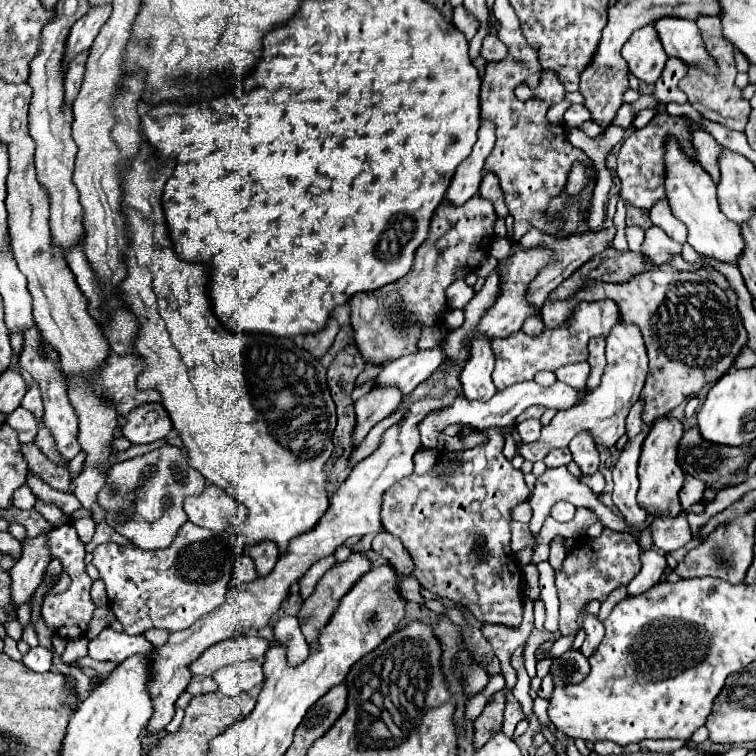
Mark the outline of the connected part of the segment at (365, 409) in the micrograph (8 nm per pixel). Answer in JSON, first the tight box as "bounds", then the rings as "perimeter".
{"bounds":[353,389,403,445],"perimeter":[[[387,389],[387,391],[369,391],[365,397],[361,397],[355,403],[355,429],[353,429],[353,445],[361,443],[365,439],[365,435],[387,415],[391,415],[391,411],[395,411],[395,407],[399,407],[403,395],[399,395],[399,391],[395,389]]]}

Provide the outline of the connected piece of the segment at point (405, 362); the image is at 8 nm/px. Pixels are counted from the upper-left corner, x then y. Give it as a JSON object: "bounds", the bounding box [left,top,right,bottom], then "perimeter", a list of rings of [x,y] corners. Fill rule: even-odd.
{"bounds":[375,345,443,395],"perimeter":[[[439,345],[429,351],[419,351],[415,355],[395,359],[377,375],[375,387],[397,387],[403,395],[407,395],[423,379],[427,379],[427,375],[431,375],[431,371],[435,371],[441,361],[443,351],[439,349]]]}

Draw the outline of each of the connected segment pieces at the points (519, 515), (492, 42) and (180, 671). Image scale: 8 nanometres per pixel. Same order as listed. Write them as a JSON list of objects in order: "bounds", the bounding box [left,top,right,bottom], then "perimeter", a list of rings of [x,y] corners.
[{"bounds":[511,501,531,523],"perimeter":[[[523,501],[523,503],[515,505],[513,511],[511,511],[511,517],[513,517],[515,521],[529,523],[529,521],[531,521],[531,505],[529,505],[529,501]]]},{"bounds":[481,37,507,61],"perimeter":[[[487,37],[487,39],[483,41],[481,57],[485,57],[487,61],[503,61],[503,59],[507,57],[507,47],[505,47],[505,43],[501,43],[499,39]]]},{"bounds":[147,395,457,733],"perimeter":[[[445,395],[441,399],[423,399],[423,403],[415,403],[415,407],[411,407],[411,411],[407,411],[407,419],[403,419],[403,423],[399,423],[383,433],[383,439],[381,439],[379,447],[373,451],[373,455],[369,455],[367,459],[363,459],[361,463],[357,463],[353,467],[347,481],[343,481],[341,487],[331,495],[329,509],[319,519],[319,523],[311,531],[289,541],[287,551],[279,555],[279,559],[269,575],[257,577],[255,581],[251,581],[247,585],[231,587],[223,605],[219,605],[215,611],[197,619],[189,629],[175,631],[169,635],[169,641],[151,655],[151,667],[153,667],[151,697],[155,699],[155,715],[151,717],[151,723],[147,725],[149,733],[163,729],[173,719],[175,701],[187,689],[187,685],[193,677],[189,667],[193,661],[199,659],[199,655],[205,649],[209,649],[211,645],[215,645],[223,639],[231,639],[237,629],[245,629],[251,633],[259,631],[261,627],[265,627],[269,623],[271,615],[279,609],[281,601],[289,595],[291,583],[301,579],[301,575],[315,561],[331,555],[335,551],[335,547],[343,545],[345,539],[349,539],[353,535],[377,535],[379,531],[383,531],[383,527],[381,527],[381,495],[395,481],[413,473],[413,455],[421,445],[419,431],[415,431],[415,423],[419,423],[419,419],[423,419],[423,415],[427,415],[427,411],[433,411],[435,407],[443,407],[443,405],[451,403],[451,399],[455,399],[455,397],[457,395]]]}]

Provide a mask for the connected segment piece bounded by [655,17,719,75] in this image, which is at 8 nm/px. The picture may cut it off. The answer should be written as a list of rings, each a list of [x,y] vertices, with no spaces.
[[[679,17],[657,19],[655,29],[657,29],[657,35],[669,57],[677,57],[683,63],[693,65],[709,75],[719,75],[717,63],[707,53],[695,21],[679,19]]]

